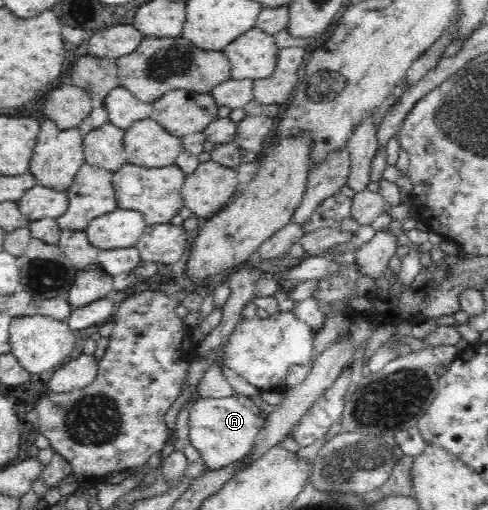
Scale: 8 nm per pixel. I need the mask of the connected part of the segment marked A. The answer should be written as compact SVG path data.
M235 394L227 398L201 398L191 406L188 418L190 444L201 454L209 470L223 468L245 458L264 419L247 397Z

